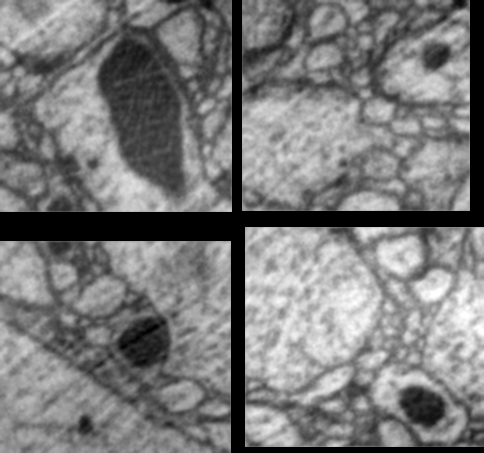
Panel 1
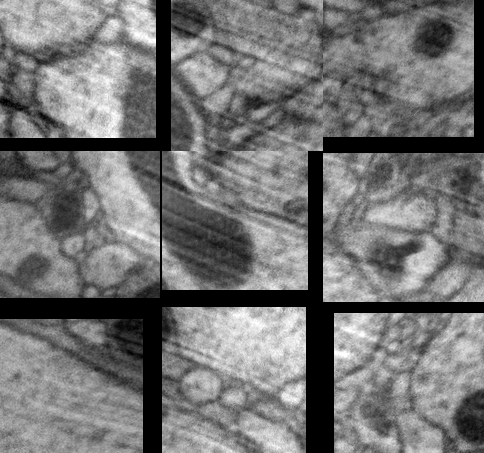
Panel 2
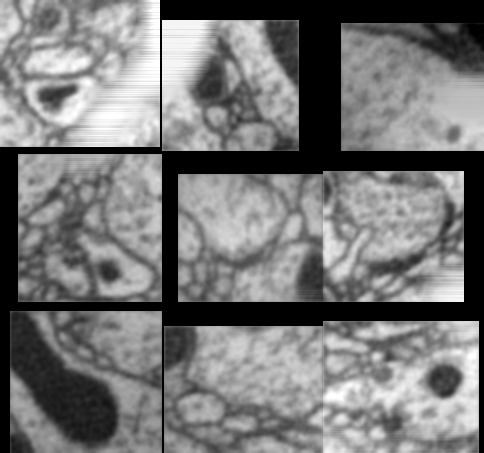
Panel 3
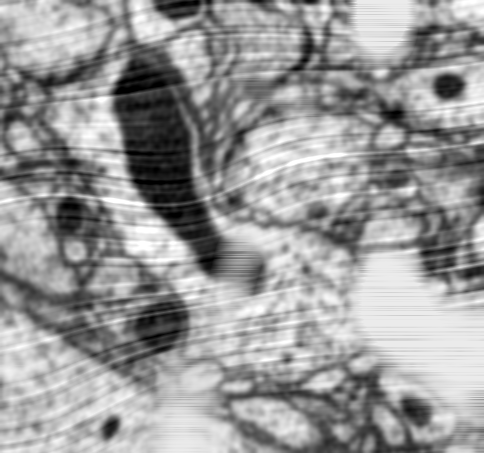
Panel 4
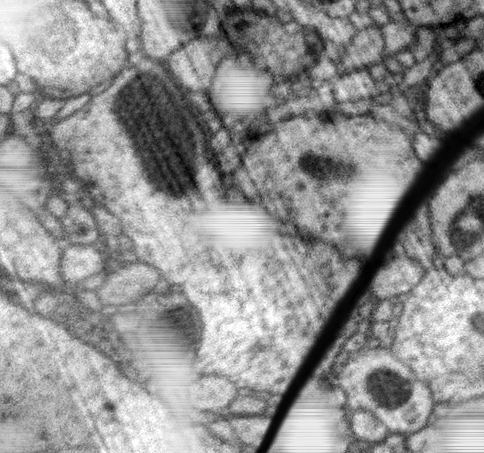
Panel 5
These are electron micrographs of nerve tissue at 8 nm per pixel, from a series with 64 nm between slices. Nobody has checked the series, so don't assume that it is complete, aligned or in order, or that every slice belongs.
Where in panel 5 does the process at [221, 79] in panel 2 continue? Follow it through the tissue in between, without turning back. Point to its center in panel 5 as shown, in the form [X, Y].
[194, 67]

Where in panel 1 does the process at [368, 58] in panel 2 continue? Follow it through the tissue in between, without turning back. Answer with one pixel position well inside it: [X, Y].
[453, 66]

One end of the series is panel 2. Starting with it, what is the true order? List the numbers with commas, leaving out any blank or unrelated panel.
2, 3, 4, 1, 5

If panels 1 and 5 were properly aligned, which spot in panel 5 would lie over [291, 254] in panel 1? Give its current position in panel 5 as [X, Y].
[313, 276]

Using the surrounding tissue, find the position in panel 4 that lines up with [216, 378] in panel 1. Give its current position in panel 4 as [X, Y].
[237, 358]

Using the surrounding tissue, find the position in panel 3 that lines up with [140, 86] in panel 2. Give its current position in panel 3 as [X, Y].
[317, 280]

